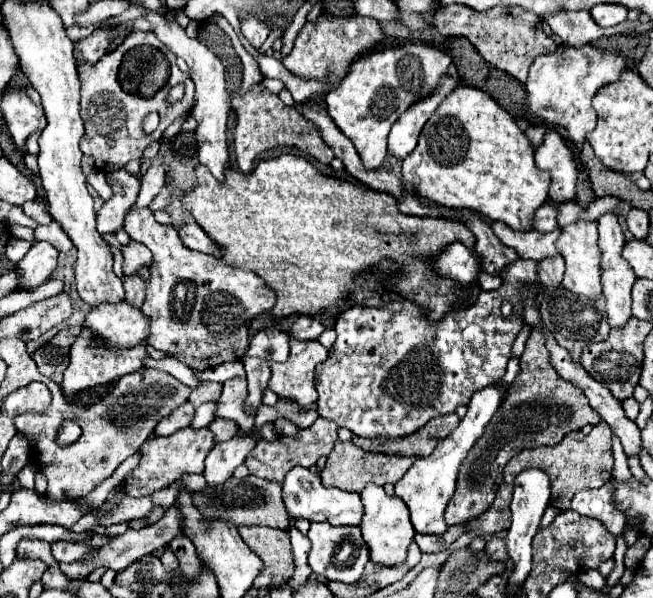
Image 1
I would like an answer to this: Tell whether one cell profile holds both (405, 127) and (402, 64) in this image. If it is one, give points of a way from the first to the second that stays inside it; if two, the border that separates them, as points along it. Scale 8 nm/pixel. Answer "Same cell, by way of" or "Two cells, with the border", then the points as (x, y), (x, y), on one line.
Two cells, with the border (388, 153), (388, 136), (391, 127), (405, 111), (409, 110), (411, 105), (421, 102), (429, 95), (432, 95), (443, 78)

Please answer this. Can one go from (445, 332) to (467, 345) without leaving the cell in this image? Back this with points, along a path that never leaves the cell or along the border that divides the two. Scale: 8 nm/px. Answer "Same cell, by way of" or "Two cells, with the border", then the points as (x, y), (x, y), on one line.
Same cell, by way of (457, 338)

